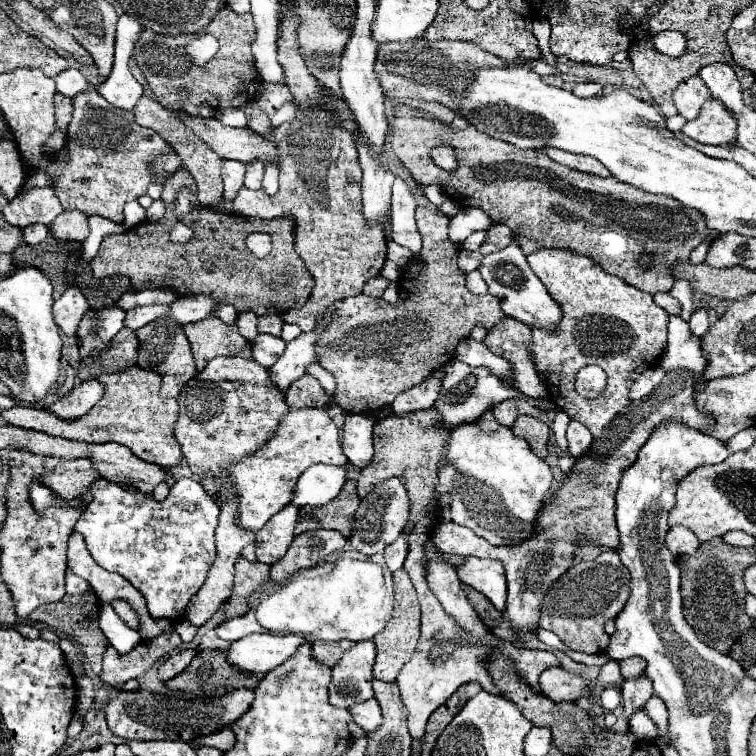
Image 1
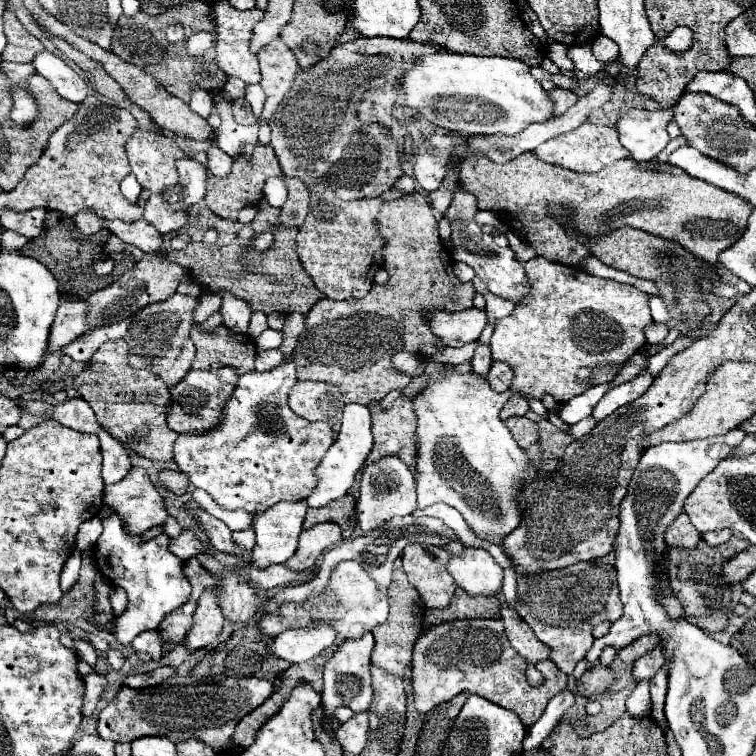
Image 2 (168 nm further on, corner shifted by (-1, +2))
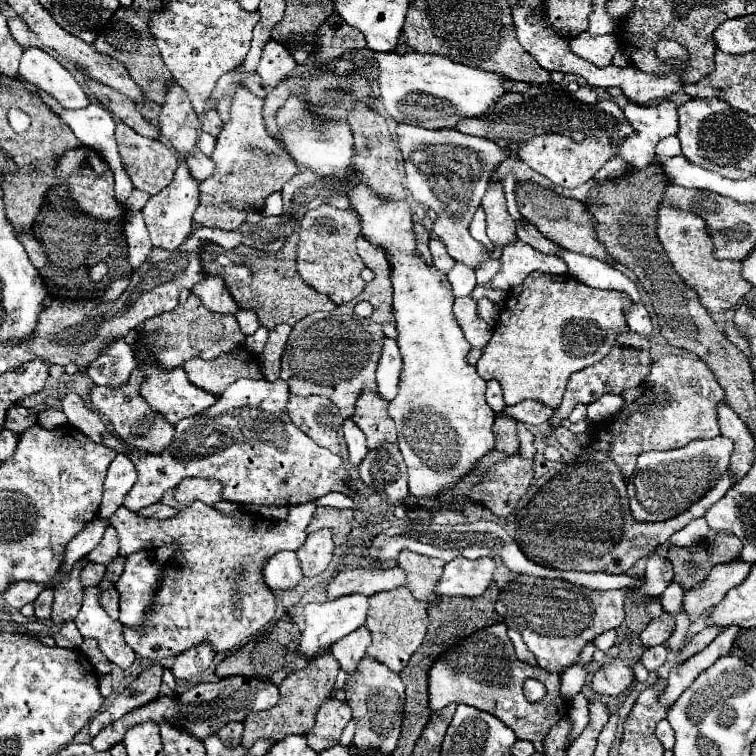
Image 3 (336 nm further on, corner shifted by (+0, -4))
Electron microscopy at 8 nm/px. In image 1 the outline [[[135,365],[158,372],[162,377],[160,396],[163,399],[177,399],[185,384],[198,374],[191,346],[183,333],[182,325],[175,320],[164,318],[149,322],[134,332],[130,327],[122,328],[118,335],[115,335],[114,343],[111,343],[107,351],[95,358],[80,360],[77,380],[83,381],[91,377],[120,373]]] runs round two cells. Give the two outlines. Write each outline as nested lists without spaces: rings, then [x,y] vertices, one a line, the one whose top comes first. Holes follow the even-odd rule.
[[[164,318],[149,322],[133,334],[139,339],[137,366],[151,368],[162,377],[160,396],[163,399],[177,399],[185,384],[198,374],[191,346],[183,333],[182,325],[175,320]]]
[[[124,327],[115,335],[111,347],[96,356],[80,360],[77,380],[83,381],[91,377],[106,374],[116,374],[137,365],[139,353],[139,339],[130,327]]]

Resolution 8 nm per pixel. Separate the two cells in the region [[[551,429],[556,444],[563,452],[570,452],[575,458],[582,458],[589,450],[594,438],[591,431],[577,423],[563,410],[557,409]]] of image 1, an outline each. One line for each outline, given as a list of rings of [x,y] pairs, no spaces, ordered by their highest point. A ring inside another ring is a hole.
[[[557,409],[553,423],[551,424],[552,434],[556,439],[556,444],[563,452],[567,452],[569,445],[567,443],[566,430],[571,418],[563,410]]]
[[[571,420],[566,430],[567,443],[569,445],[568,452],[575,458],[582,458],[589,450],[594,438],[591,431],[576,420]]]

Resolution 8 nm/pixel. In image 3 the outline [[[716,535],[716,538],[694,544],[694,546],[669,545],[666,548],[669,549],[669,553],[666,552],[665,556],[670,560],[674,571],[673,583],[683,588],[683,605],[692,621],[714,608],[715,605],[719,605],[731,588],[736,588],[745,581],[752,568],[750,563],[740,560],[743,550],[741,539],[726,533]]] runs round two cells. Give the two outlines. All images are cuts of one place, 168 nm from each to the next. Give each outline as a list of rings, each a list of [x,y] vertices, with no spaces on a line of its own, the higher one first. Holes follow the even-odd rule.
[[[726,533],[716,535],[716,538],[694,546],[667,546],[669,553],[666,552],[665,556],[673,567],[673,583],[679,584],[683,591],[690,591],[703,583],[717,564],[740,559],[743,550],[741,539]]]
[[[740,559],[717,564],[703,583],[690,591],[684,591],[683,605],[690,620],[695,621],[701,614],[719,605],[731,588],[745,581],[751,568],[750,563]]]

